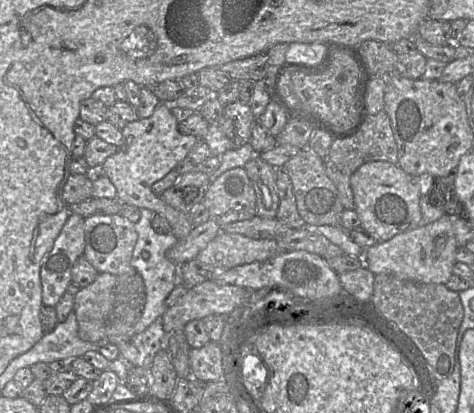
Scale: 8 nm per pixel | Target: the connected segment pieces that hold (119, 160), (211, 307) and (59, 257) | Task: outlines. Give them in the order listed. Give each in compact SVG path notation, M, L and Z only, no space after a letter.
M159 104L150 117L138 118L121 129L122 145L103 162L102 166L104 175L115 186L117 199L121 203L148 209L154 214L164 216L177 240L183 240L192 230L188 214L166 204L160 195L152 190L152 185L175 169L198 141L196 136L180 133L177 125L170 105Z
M207 280L189 288L187 293L167 308L161 316L166 333L184 329L192 320L210 315L228 315L247 302L247 290L236 285L218 285Z
M71 213L52 250L43 259L40 279L45 306L55 307L72 282L72 268L85 249L84 220L79 214Z

